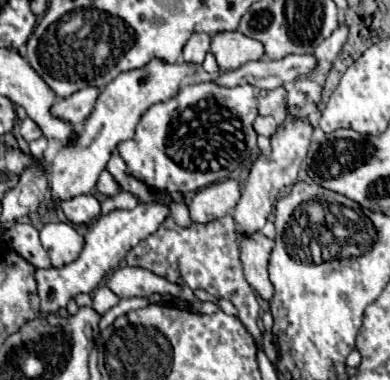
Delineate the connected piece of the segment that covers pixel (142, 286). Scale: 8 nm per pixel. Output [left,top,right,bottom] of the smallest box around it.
[106,267,194,303]

